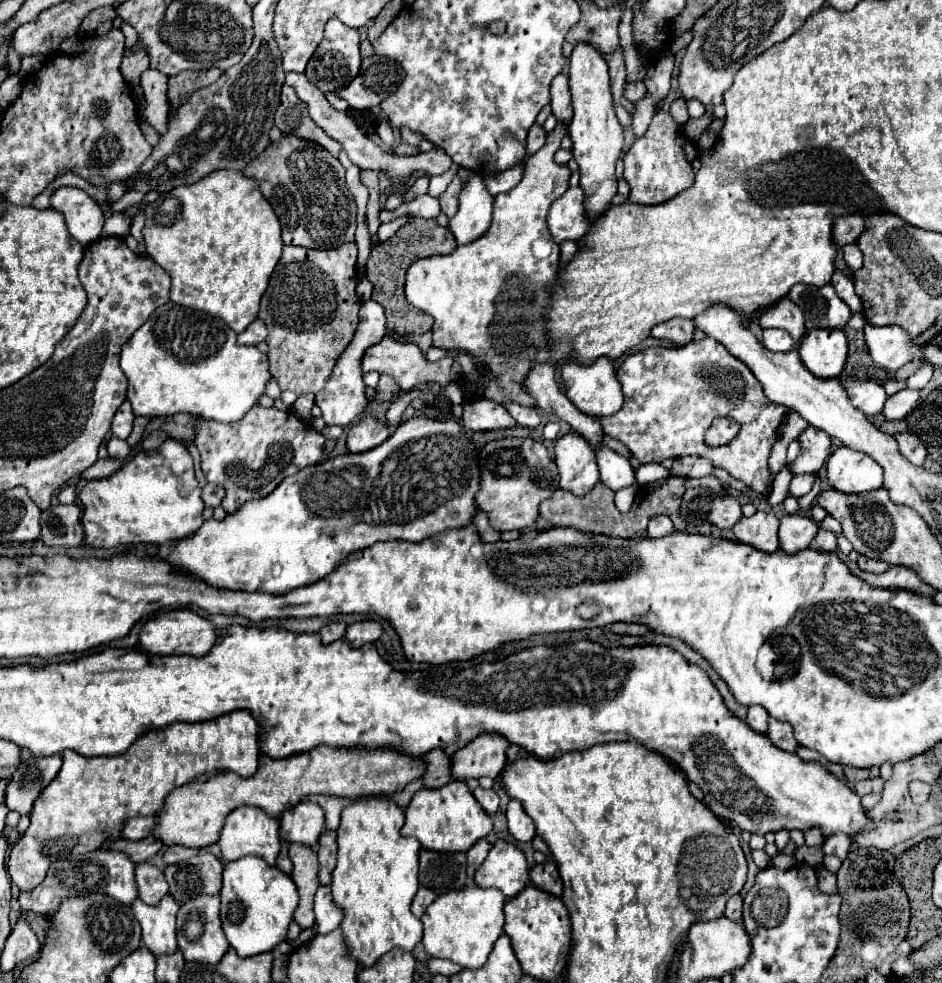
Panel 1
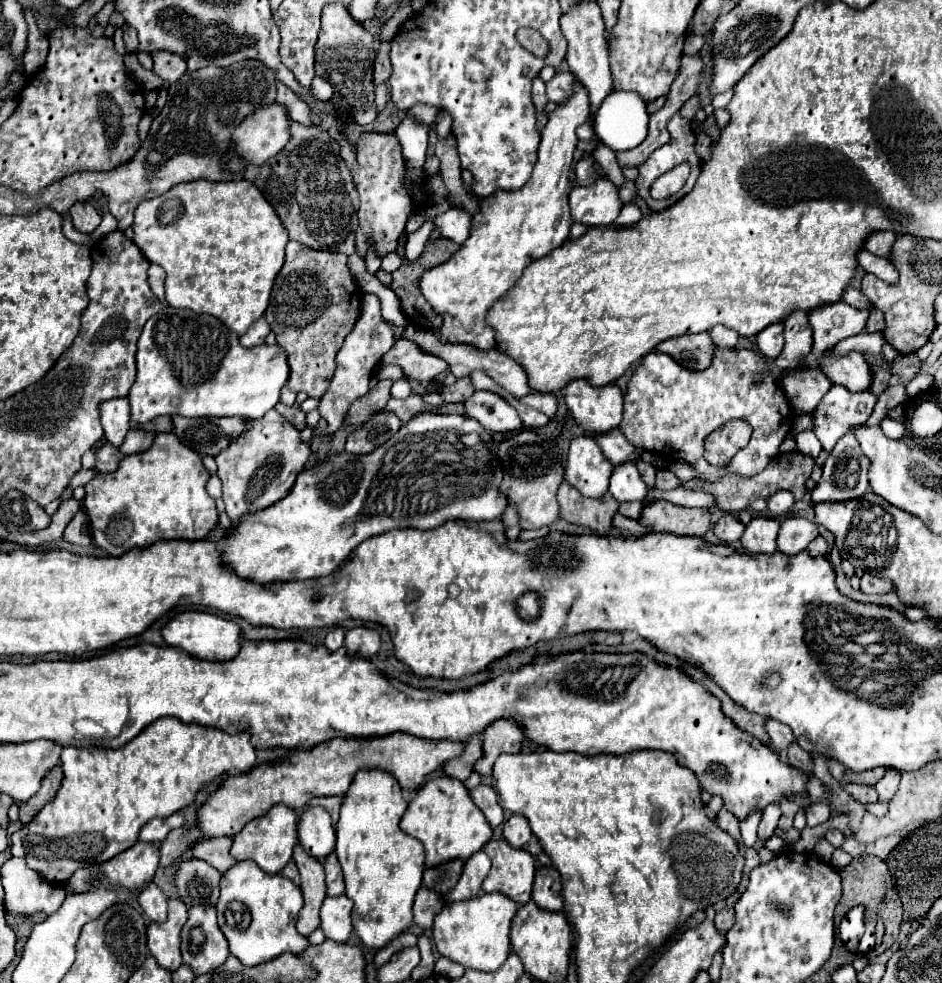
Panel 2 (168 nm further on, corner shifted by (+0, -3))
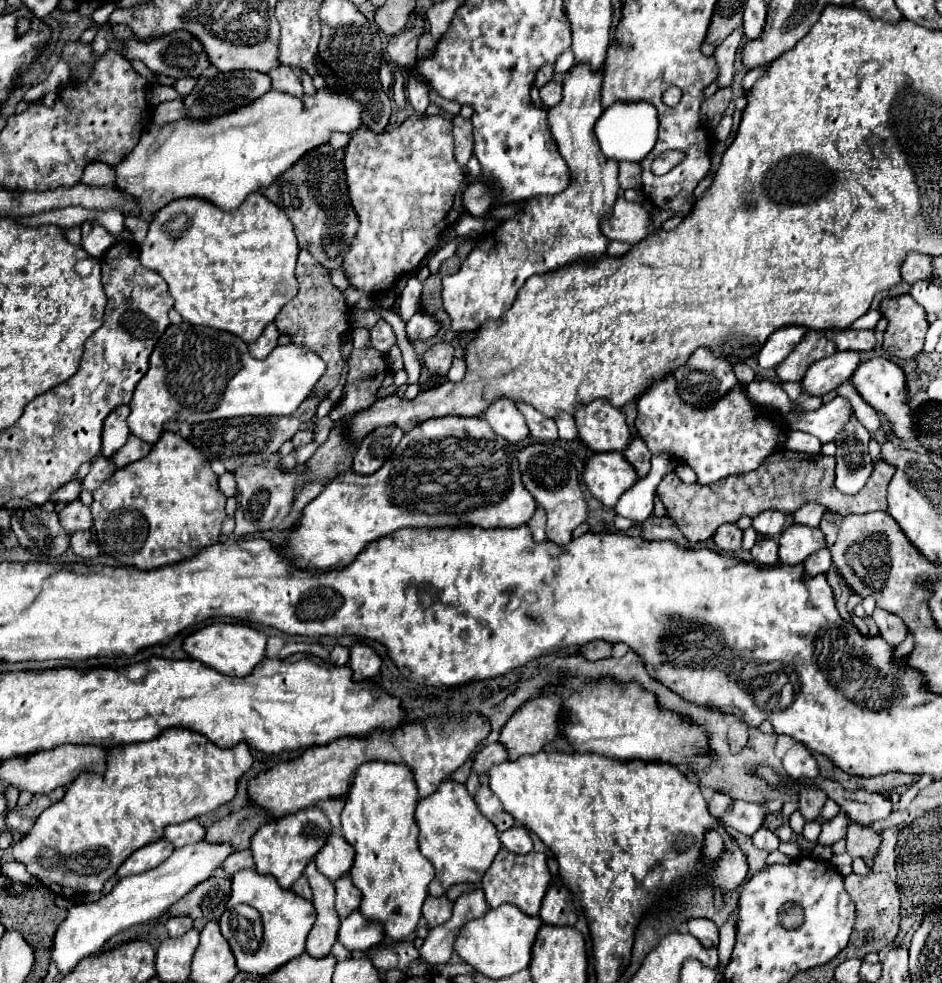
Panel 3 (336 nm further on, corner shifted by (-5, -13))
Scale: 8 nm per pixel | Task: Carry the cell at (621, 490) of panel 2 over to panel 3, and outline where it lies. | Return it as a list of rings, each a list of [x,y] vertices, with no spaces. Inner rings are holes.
[[[655,455],[655,467],[641,477],[633,487],[629,487],[619,503],[615,505],[615,513],[621,517],[627,517],[635,523],[643,523],[653,513],[653,495],[663,475],[673,471],[673,461],[669,455]]]

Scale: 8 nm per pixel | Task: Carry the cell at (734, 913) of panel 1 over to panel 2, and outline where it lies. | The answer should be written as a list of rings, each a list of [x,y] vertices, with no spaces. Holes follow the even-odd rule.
[[[724,907],[724,909],[718,909],[716,915],[714,915],[714,925],[720,933],[726,933],[728,927],[734,925],[734,909],[732,907]]]

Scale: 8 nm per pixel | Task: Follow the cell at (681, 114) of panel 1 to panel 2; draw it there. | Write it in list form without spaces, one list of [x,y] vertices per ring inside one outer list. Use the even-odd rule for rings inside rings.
[[[694,95],[694,97],[690,97],[684,105],[682,105],[682,109],[680,109],[680,115],[682,117],[686,117],[686,119],[694,119],[694,115],[696,115],[696,111],[700,109],[700,99]]]

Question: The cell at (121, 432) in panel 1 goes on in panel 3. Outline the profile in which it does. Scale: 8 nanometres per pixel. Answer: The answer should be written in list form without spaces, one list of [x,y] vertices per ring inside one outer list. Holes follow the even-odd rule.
[[[121,405],[105,419],[105,423],[103,423],[103,445],[101,445],[103,455],[111,457],[113,453],[117,453],[127,443],[127,437],[131,435],[131,431],[127,427],[127,417],[129,417],[129,405]]]

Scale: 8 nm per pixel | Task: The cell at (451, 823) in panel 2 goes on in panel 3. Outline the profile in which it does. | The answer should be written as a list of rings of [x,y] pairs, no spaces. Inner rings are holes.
[[[451,779],[443,781],[433,795],[419,799],[415,821],[419,827],[419,851],[435,867],[435,879],[429,885],[429,893],[435,897],[455,883],[479,883],[501,849],[493,823],[481,815],[465,785]]]

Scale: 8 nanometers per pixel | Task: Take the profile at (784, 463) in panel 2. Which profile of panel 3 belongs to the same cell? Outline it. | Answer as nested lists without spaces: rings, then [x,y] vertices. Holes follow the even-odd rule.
[[[779,451],[771,455],[759,469],[741,475],[729,475],[713,485],[699,485],[699,483],[681,483],[675,473],[669,473],[661,479],[657,487],[657,495],[667,507],[667,513],[677,521],[683,535],[691,541],[705,541],[711,537],[719,525],[735,523],[739,517],[749,515],[755,517],[765,509],[777,509],[785,513],[797,511],[801,505],[809,501],[817,501],[825,505],[829,511],[843,513],[843,515],[861,515],[879,509],[887,509],[887,483],[893,477],[893,467],[883,461],[875,463],[875,469],[869,477],[869,483],[853,495],[841,495],[833,487],[835,479],[835,459],[825,455],[807,455],[807,453],[791,453]]]

